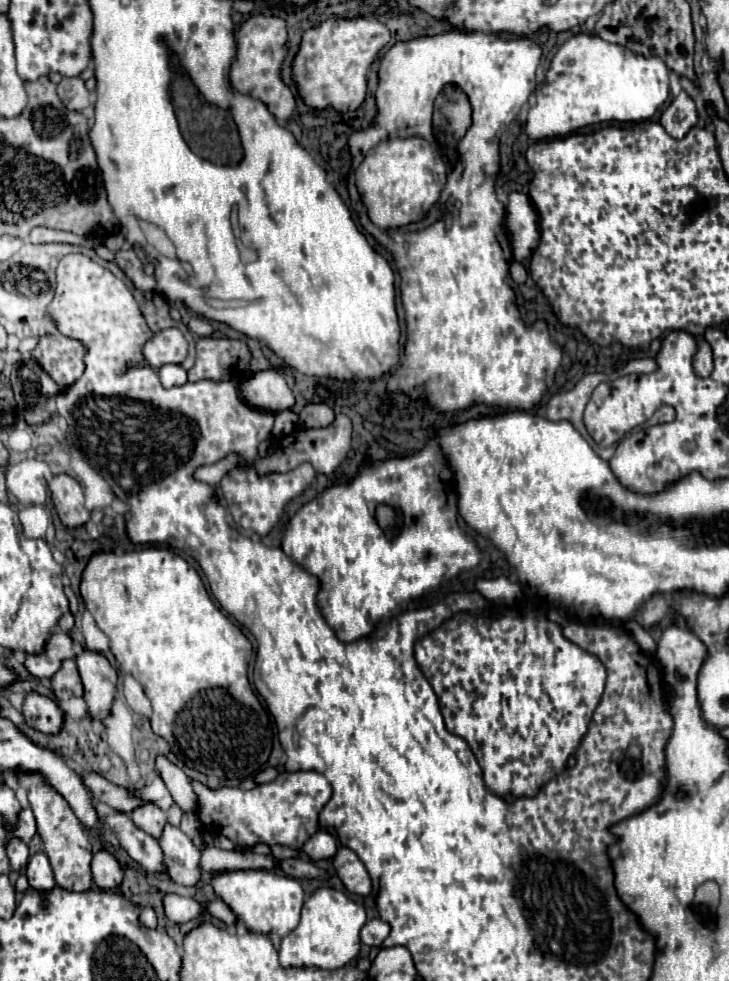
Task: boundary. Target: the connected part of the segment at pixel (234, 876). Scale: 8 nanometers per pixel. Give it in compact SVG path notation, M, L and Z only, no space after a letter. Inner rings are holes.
M236 870L214 876L212 888L218 898L234 912L236 924L240 922L252 932L270 934L276 932L280 938L288 936L292 928L296 928L300 920L300 910L304 904L304 890L298 880L282 876L282 874L268 874L264 870Z

